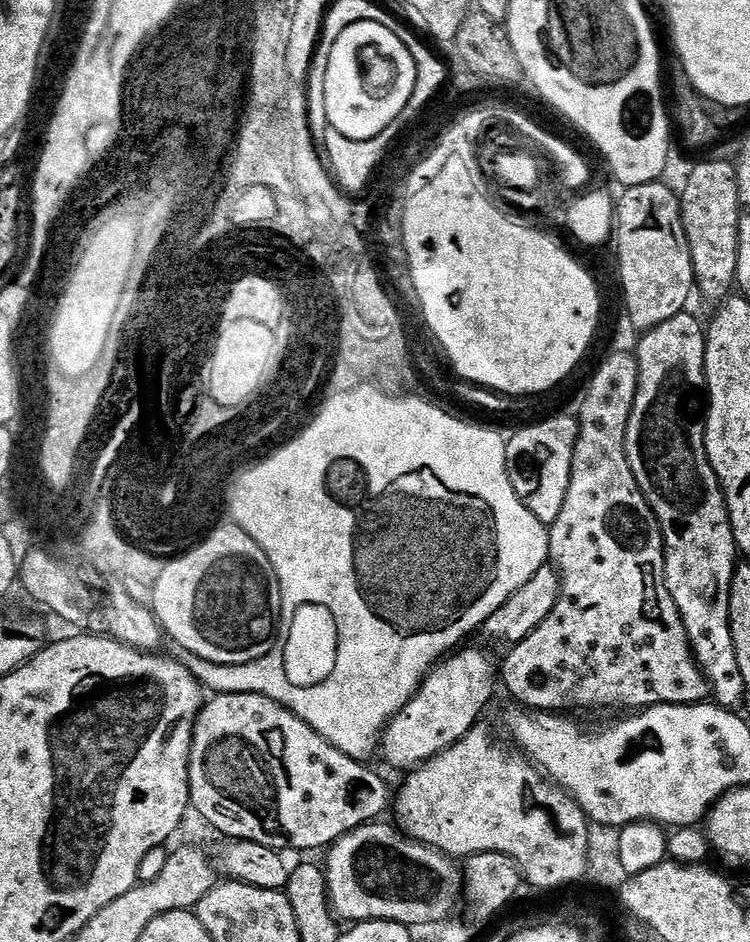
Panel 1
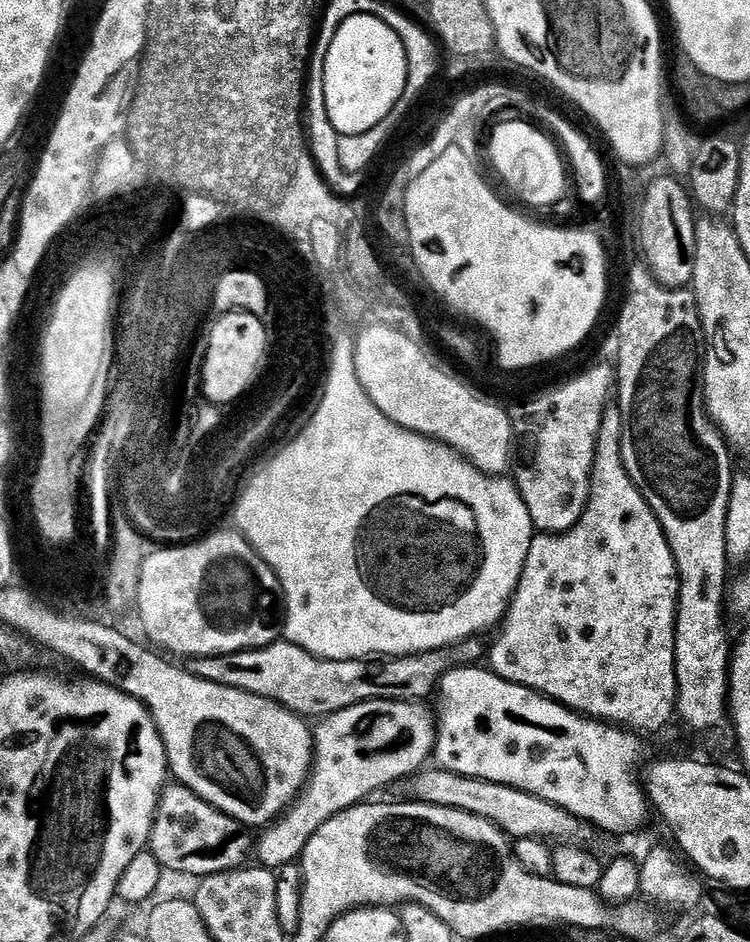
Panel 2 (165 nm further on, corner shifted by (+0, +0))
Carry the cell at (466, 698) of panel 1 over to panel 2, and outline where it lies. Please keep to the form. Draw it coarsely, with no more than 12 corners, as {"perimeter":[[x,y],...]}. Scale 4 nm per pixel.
{"perimeter":[[371,700],[314,728],[312,775],[254,844],[297,863],[330,818],[429,763],[423,703]]}

